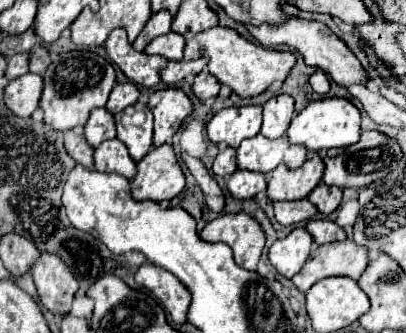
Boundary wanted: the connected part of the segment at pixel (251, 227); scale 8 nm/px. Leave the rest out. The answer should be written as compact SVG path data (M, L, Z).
M223 213L203 227L201 237L211 243L213 241L227 243L233 249L237 265L249 271L257 269L265 245L265 235L253 217L245 213L235 215Z

